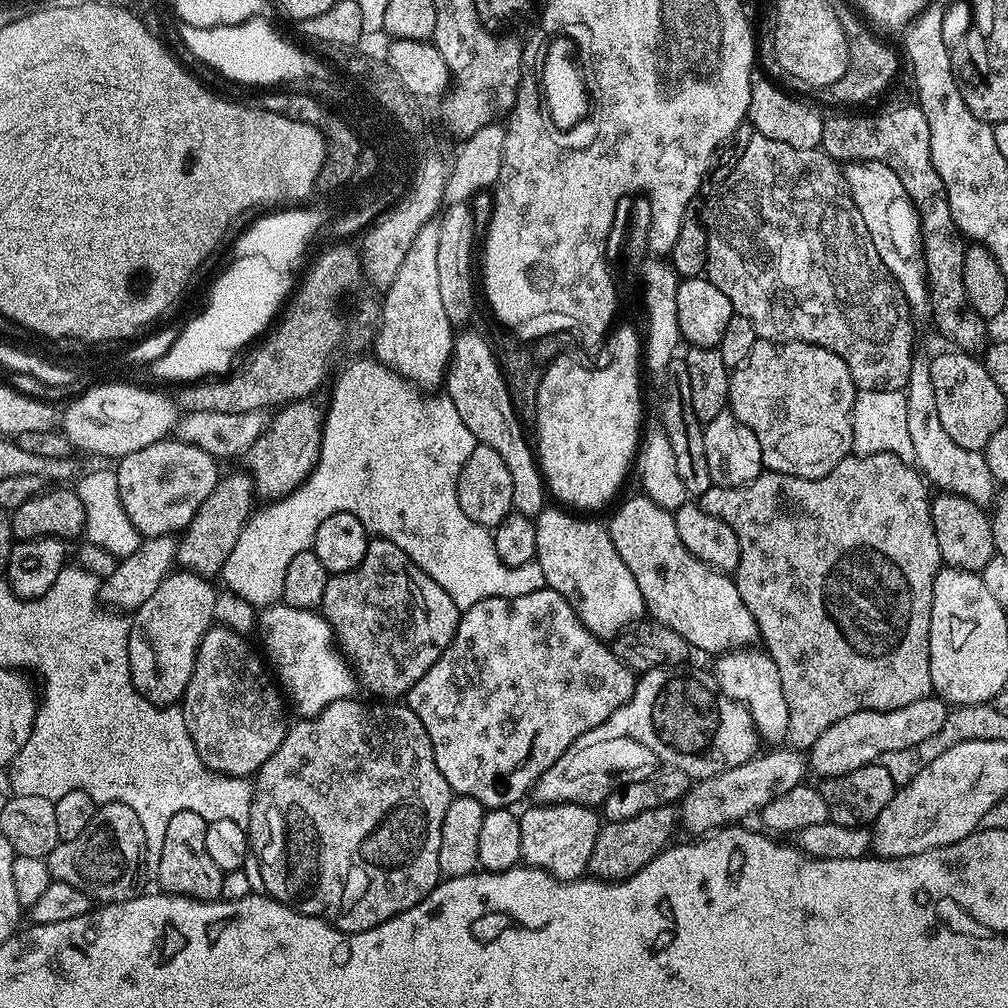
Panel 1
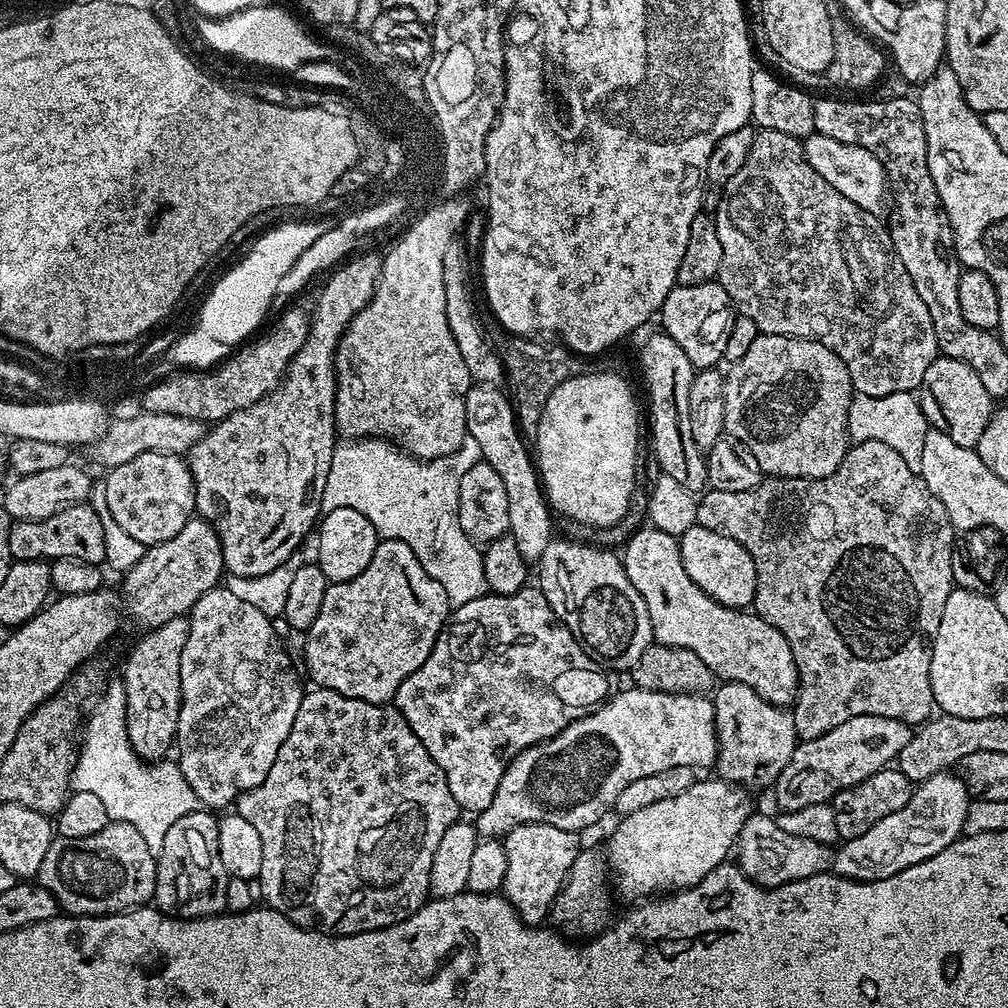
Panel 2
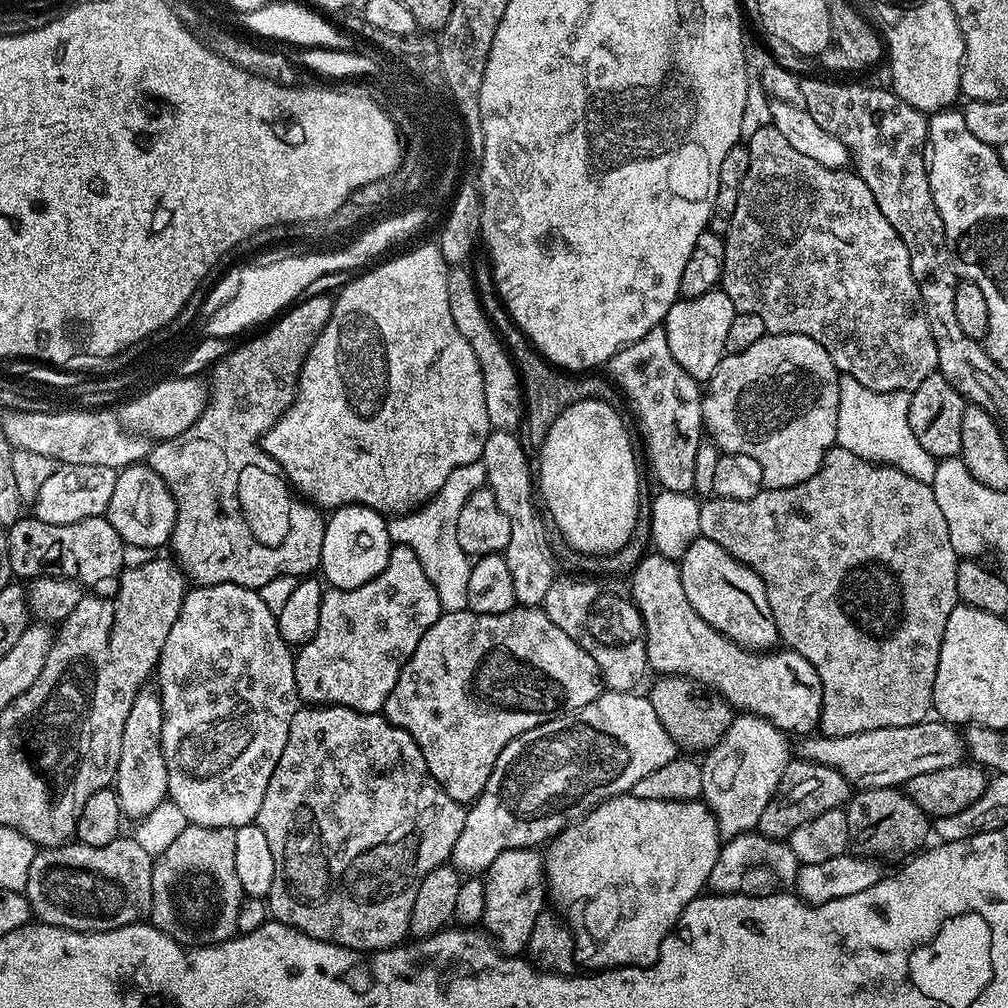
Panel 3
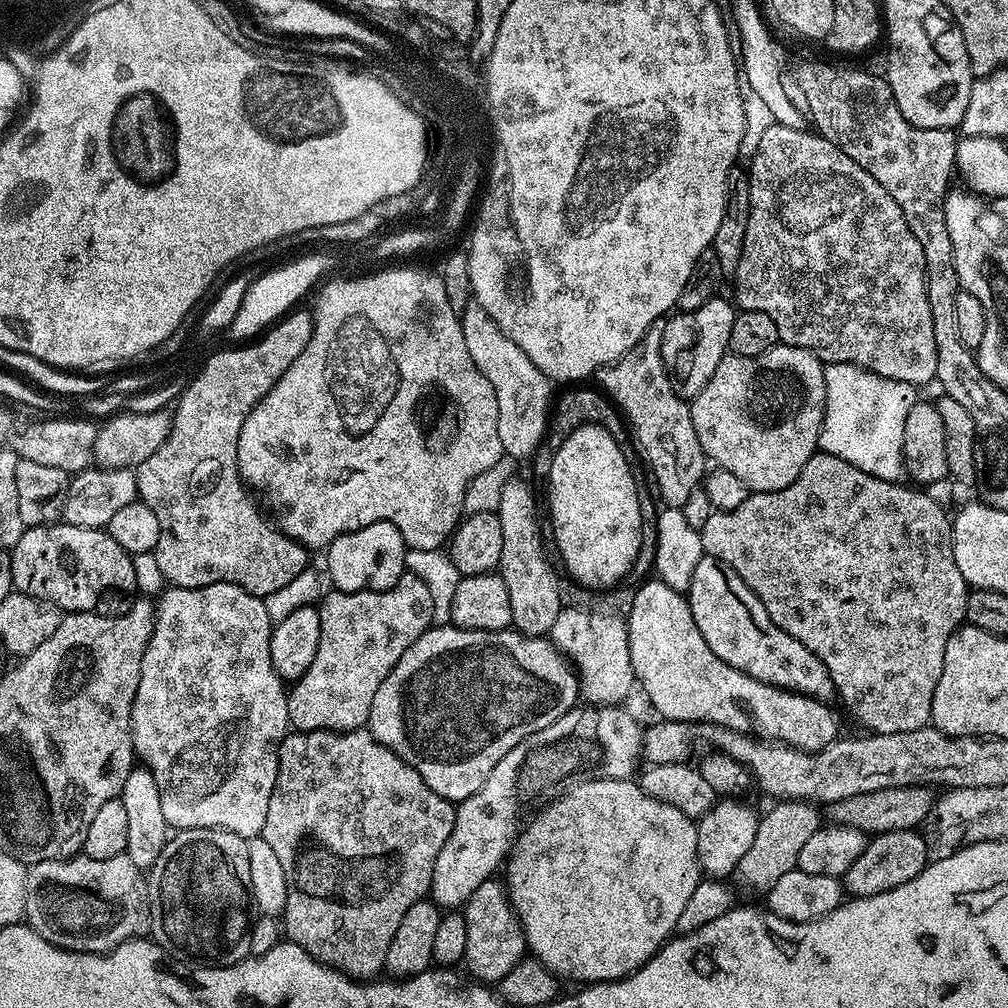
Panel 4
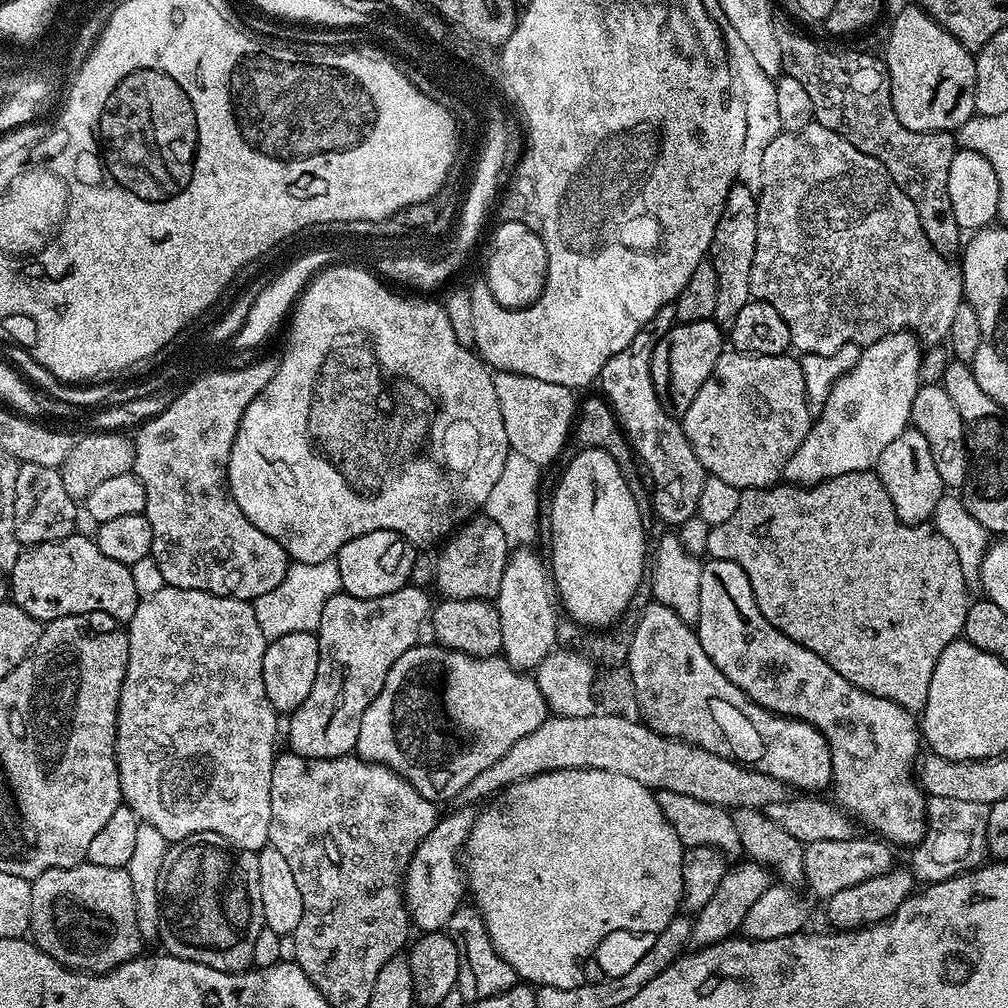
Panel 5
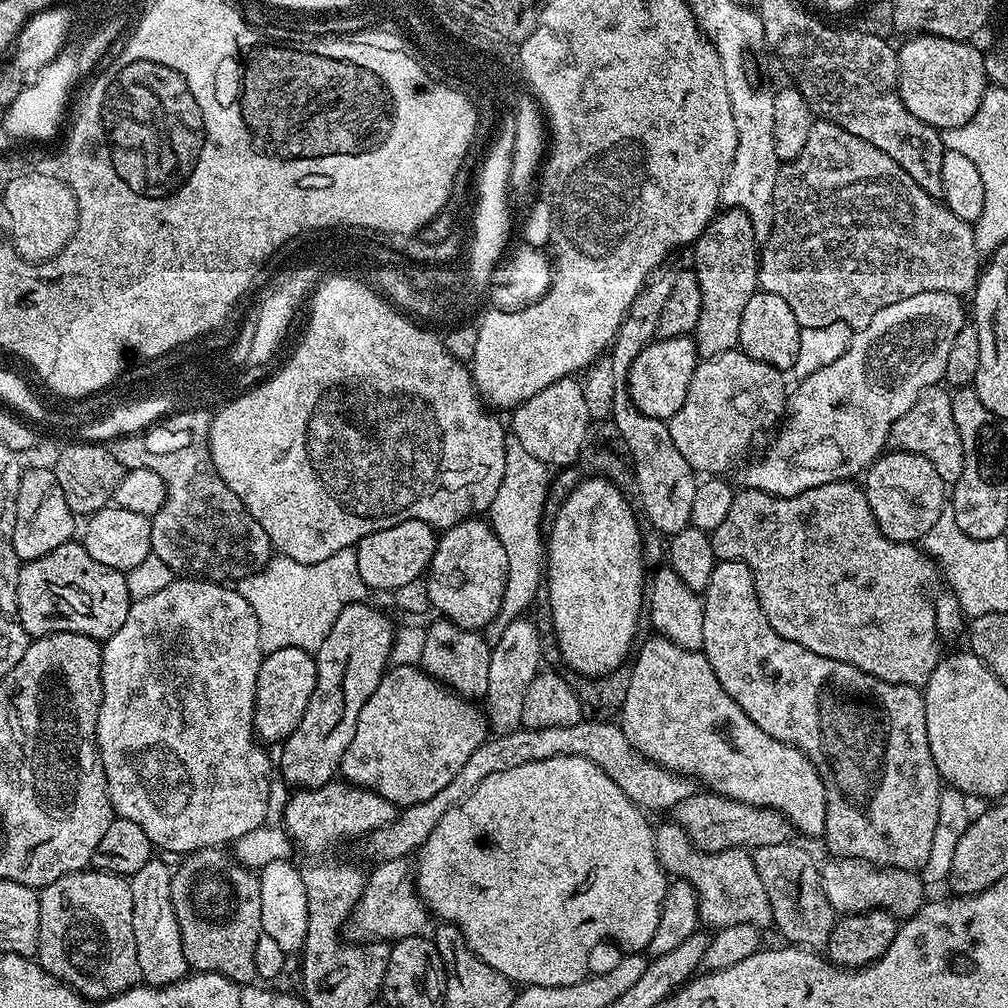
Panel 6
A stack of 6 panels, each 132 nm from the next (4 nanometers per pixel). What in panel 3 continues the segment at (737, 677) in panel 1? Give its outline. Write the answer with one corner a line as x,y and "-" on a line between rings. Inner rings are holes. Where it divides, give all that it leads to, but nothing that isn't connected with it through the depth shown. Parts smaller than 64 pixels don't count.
751,714
733,715
726,734
715,746
703,753
699,761
702,770
702,799
714,814
721,837
740,836
743,832
759,829
762,810
770,801
775,800
778,789
785,783
788,760
789,737
781,728
775,728
770,721

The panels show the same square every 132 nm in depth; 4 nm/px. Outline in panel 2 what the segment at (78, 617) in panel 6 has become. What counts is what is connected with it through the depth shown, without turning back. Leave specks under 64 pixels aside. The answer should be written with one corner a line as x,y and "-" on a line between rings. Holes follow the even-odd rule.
91,503
75,504
50,518
18,520
10,526
10,554
13,561
42,560
51,562
70,558
91,564
104,564
106,540
102,534
102,518

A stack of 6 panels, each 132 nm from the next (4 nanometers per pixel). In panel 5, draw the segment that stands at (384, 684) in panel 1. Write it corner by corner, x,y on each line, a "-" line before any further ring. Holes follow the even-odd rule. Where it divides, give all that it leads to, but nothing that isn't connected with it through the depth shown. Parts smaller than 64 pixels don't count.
405,586
378,598
354,598
343,590
337,593
320,605
320,624
315,631
318,674
314,674
314,686
310,686
306,702
287,717
287,747
299,756
332,758
349,755
355,749
366,706
382,690
390,666
421,639
420,623
430,616
429,593
423,588

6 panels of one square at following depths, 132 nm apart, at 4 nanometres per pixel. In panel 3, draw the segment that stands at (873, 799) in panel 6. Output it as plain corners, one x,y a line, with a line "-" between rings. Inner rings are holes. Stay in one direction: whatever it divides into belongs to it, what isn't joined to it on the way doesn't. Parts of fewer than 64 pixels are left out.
703,538
696,539
678,563
682,590
686,590
690,606
694,606
700,617
714,626
714,630
749,650
772,650
777,647
780,640
778,626
774,622
774,614
770,614
770,602
766,598
762,578
758,578
754,570
726,554
718,542

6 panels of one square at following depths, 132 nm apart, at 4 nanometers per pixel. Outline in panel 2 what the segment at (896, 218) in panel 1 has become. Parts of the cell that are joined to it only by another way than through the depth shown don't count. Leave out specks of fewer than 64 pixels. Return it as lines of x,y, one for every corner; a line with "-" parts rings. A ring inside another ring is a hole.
813,134
803,137
802,155
815,172
822,174
826,182
830,182
834,190
838,190
838,194
850,198
854,206
866,210
875,217
881,215
880,211
884,207
884,211
889,207
888,175
884,173
882,162
878,162
878,158
870,150
850,142
838,142
838,138

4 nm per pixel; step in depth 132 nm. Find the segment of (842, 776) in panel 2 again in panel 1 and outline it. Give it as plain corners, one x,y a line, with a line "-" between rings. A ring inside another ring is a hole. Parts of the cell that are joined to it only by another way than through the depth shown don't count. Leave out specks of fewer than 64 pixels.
929,698
910,702
910,706
898,706
898,710
889,712
866,710
858,714
849,714
847,718
834,722
834,726
830,726
830,730
822,730
818,742
814,742
814,746
807,753
808,767
813,773
817,772
817,777
820,778
850,774
850,770
858,770
858,766
877,763
880,756
890,750
906,750
906,746
918,746
918,742
923,742
926,738
938,734
938,730
942,730
942,722
946,722
949,711
949,705
945,701
939,698

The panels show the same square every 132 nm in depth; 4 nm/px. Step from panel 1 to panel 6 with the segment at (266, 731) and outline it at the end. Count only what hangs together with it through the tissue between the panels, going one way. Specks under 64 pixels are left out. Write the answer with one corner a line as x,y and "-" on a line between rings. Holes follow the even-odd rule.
173,578
170,586
158,590
158,594
133,600
126,614
126,622
122,622
122,627
111,638
103,641
100,653
102,702
96,723
96,749
100,752
100,761
106,774
108,797
113,813
121,820
129,820
142,826
142,830
146,830
146,838
150,838
152,845
159,851
161,848
164,852
187,854
200,848
231,845
242,838
242,834
250,834
250,830
261,827
267,821
264,819
268,816
268,795
272,792
274,764
273,761
272,764
268,761
267,754
259,748
261,745
252,727
256,705
256,679
261,659
258,618
254,618
250,602
246,602
246,598
242,598
235,587
207,578

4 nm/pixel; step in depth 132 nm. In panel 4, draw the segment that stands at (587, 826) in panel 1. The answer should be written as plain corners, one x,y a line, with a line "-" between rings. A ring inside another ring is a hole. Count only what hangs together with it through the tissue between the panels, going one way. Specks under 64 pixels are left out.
493,878
491,880
487,880
486,882
482,882
482,886
478,886
478,890
474,890
474,894
470,894
470,898
462,905
462,911
464,917
466,918
466,950
464,951
464,959
463,963
465,965
468,964
468,968
473,972
475,979
477,981
483,982
488,986
496,986
499,985
499,982
502,978
506,978
506,974
510,974
510,970
514,970
514,966
518,966
518,962
520,960
525,959
526,956
526,945
524,942
524,931
522,930
522,926
520,925
520,919
516,916
516,911
512,909
512,899
508,896
507,887
503,883
499,884
499,879

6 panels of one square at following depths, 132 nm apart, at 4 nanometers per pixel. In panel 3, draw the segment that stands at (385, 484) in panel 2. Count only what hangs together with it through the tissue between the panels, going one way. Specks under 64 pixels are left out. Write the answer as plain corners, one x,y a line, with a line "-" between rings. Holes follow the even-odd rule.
483,459
470,462
466,466
458,466
458,470
454,470
454,474
450,474
450,478
446,478
442,490
438,490
438,494
432,497
427,504
421,504
419,508
410,512
393,515
388,520
388,533
393,545
405,544
410,546
410,550
414,550
414,554
418,554
418,562
422,562
422,570
426,570
426,578
430,578
430,582
434,582
434,590
438,590
438,602
440,603
441,613
463,612
468,607
468,599
466,598
464,587
457,586
457,588
452,588
454,537
458,526
458,513
462,511
462,506
466,506
466,498
470,498
470,494
474,494
474,490
485,487
487,483
488,475
486,474
486,466

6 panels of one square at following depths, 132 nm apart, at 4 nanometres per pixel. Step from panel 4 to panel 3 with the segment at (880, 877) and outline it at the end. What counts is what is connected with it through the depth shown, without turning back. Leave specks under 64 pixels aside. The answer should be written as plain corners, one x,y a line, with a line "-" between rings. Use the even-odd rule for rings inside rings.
899,787
859,789
846,805
846,822
851,847
865,858
908,858
929,843
928,836
930,840
930,818

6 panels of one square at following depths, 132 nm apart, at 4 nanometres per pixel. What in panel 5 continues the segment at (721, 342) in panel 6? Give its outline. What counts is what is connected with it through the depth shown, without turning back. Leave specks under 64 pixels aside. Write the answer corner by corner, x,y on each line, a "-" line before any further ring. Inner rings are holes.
737,182
726,194
724,209
710,249
710,259
718,274
718,306
714,306
714,319
721,329
731,329
734,318
753,299
750,290
750,266
754,266
754,246
758,242
758,196
747,183

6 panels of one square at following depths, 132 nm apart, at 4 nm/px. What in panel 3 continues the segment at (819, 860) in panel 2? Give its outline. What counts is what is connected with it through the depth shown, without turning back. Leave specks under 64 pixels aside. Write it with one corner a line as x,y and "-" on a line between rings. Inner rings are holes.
756,830
743,832
740,836
731,837
721,847
714,870
710,870
707,887
721,896
771,896
774,892
783,892
795,885
800,865
800,861
794,858
794,850
790,850
784,840
761,836

